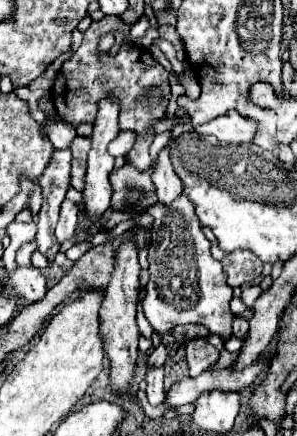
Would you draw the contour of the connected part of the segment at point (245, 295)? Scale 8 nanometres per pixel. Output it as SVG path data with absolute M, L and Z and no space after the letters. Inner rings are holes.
M250 286L242 291L241 299L249 309L252 309L255 300L260 296L261 293L262 289L260 286Z

